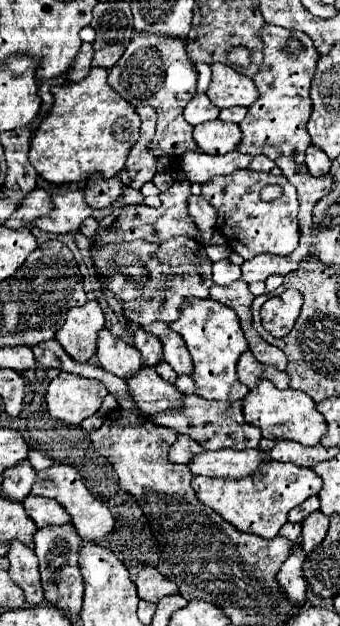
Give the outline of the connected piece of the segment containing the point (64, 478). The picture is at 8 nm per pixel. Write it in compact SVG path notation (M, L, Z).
M53 464L49 466L47 470L41 470L37 472L37 478L33 482L33 488L29 492L31 496L45 496L45 498L53 498L57 500L73 518L73 526L77 530L77 534L83 538L83 540L91 540L91 542L99 542L105 534L109 534L113 530L113 516L109 512L109 508L99 502L89 490L87 486L83 484L79 472L69 466L69 464Z

